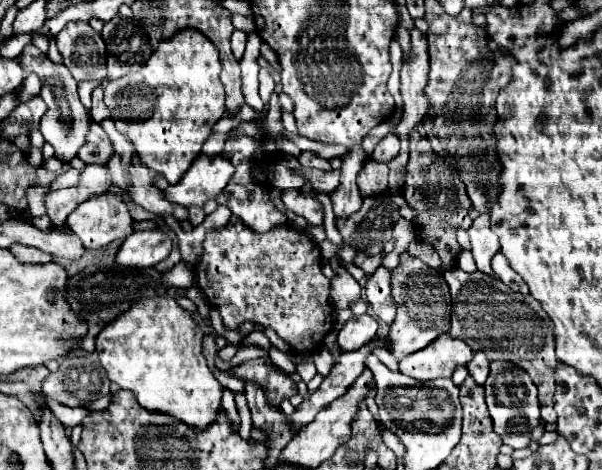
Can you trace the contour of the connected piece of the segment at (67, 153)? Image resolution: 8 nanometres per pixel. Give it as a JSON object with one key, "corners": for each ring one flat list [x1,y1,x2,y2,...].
{"corners":[[27,45,17,59,19,59,23,71,37,73,39,79,41,79,41,83,45,85,41,89,41,97,47,103,49,111,43,115,41,127,39,127,39,131,43,133,43,139,53,145,53,149,55,149,55,153,57,153,59,159,73,159,77,155,77,149,85,143,85,135,87,135,89,125,91,125,89,115,87,115,87,109,79,101,75,79,71,77,71,73,67,71,67,67,63,67,59,63,53,63,35,45]]}

